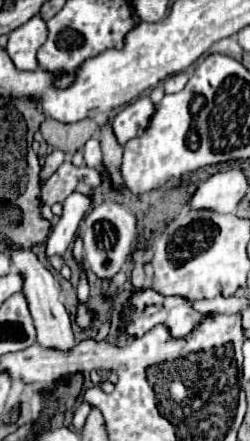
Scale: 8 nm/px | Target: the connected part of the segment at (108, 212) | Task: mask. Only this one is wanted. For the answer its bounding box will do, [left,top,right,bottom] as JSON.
[82,200,136,280]

